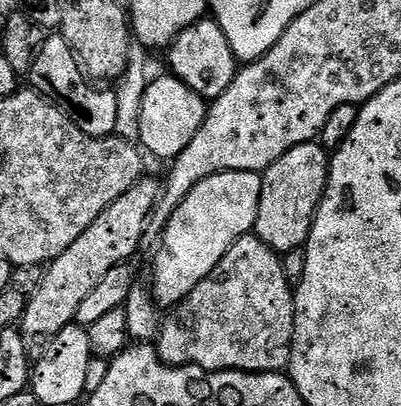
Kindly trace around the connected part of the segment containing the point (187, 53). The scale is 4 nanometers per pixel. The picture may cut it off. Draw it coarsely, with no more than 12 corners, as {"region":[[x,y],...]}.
{"region":[[214,18],[166,49],[170,75],[216,100],[241,64]]}

